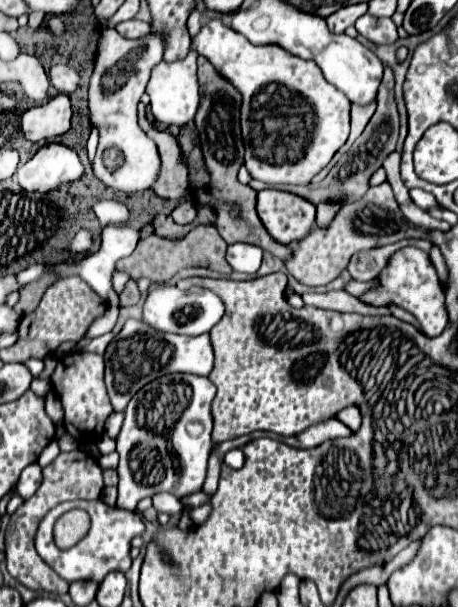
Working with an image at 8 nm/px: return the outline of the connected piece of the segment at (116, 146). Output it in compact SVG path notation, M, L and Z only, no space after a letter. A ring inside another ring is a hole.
M114 28L102 32L98 56L88 88L92 126L100 128L100 142L92 162L94 176L108 188L120 192L144 192L154 186L160 174L160 154L156 144L142 132L136 120L136 106L146 92L152 68L162 60L166 48L164 34L152 30L144 38L124 38Z

